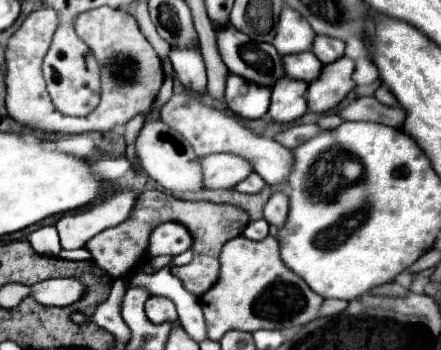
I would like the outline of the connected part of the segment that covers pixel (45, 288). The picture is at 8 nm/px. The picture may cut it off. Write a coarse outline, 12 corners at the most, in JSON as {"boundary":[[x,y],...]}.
{"boundary":[[75,278],[43,280],[29,294],[43,306],[71,306],[83,296]]}

